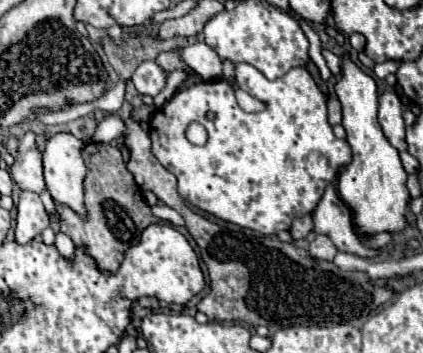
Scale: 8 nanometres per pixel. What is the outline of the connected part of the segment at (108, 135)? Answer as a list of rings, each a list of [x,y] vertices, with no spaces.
[[[107,116],[99,122],[95,134],[93,134],[93,142],[111,142],[115,138],[119,138],[119,134],[125,130],[121,118],[117,116]]]

